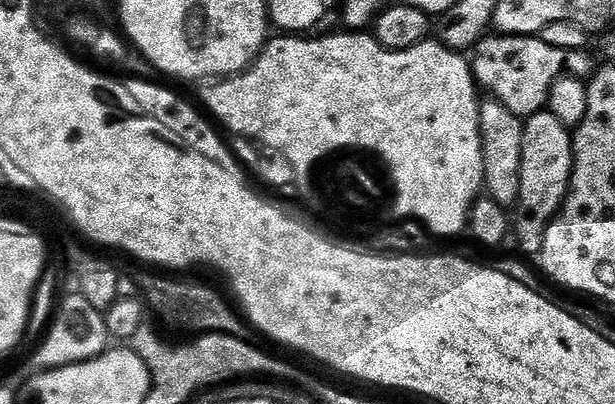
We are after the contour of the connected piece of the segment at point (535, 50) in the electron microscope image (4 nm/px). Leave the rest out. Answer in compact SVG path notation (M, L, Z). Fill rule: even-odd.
M485 35L471 50L470 64L477 86L483 92L485 89L491 100L501 101L506 108L514 111L514 115L527 119L547 106L550 87L557 79L565 76L568 57L569 50L550 47L550 43L543 41L539 35Z

